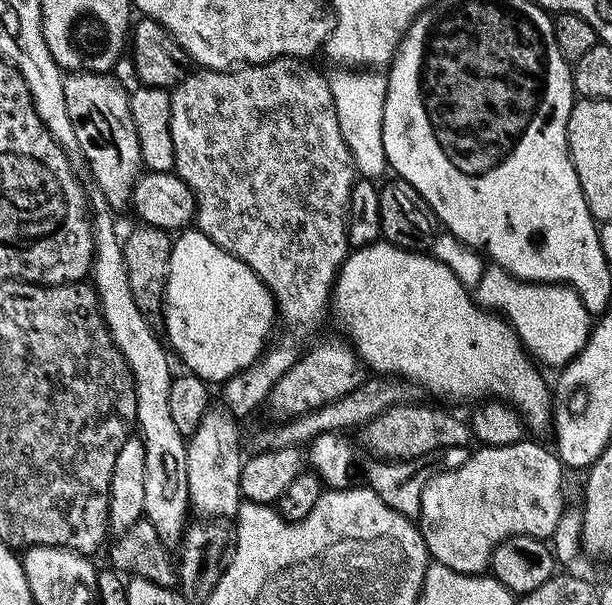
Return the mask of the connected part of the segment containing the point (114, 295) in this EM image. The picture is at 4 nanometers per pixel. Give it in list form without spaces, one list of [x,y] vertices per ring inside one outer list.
[[[103,199],[97,202],[90,281],[97,293],[98,304],[104,314],[104,324],[108,326],[112,342],[126,359],[128,369],[132,372],[132,380],[136,383],[136,425],[138,436],[146,447],[144,517],[154,523],[154,531],[158,531],[165,545],[172,547],[183,538],[186,522],[189,520],[188,513],[190,514],[186,479],[188,445],[178,427],[174,427],[174,418],[170,416],[170,383],[174,370],[168,366],[170,353],[165,342],[156,338],[155,331],[148,326],[149,318],[134,303],[134,295],[130,295],[122,241],[119,236],[116,238],[116,229],[112,226],[113,210],[108,208],[107,201]]]

